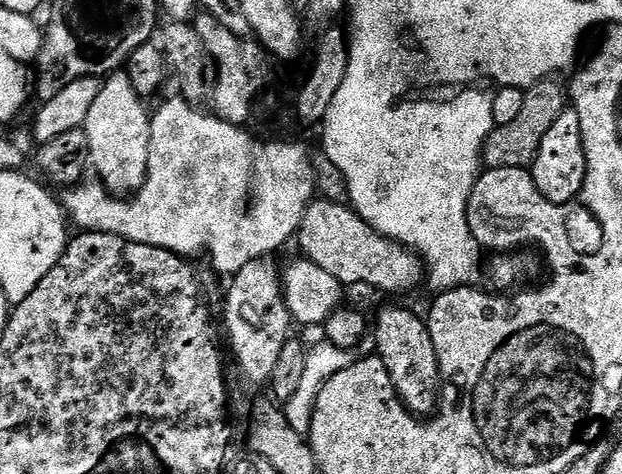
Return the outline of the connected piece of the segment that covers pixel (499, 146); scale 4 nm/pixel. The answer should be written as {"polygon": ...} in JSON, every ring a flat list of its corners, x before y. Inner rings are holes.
{"polygon":[[545,79,529,85,524,98,522,99,522,111,518,119,512,120,505,125,497,125,493,128,491,135,486,139,482,161,487,168,497,169,498,167,518,167,528,169,532,160,538,155,538,147,542,147,542,138,554,119,562,115,566,107,566,89,559,85,559,80]]}

